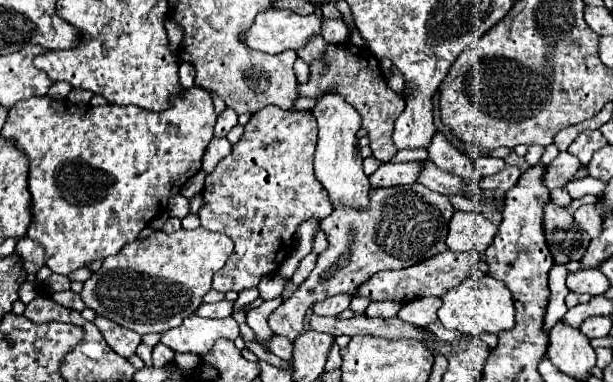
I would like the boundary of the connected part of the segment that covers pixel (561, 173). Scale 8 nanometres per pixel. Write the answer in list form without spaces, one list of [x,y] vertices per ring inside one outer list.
[[[561,152],[549,166],[547,166],[547,172],[543,176],[545,180],[545,186],[549,190],[553,188],[563,188],[573,176],[575,172],[579,170],[579,160],[575,156],[571,156],[569,152]]]

